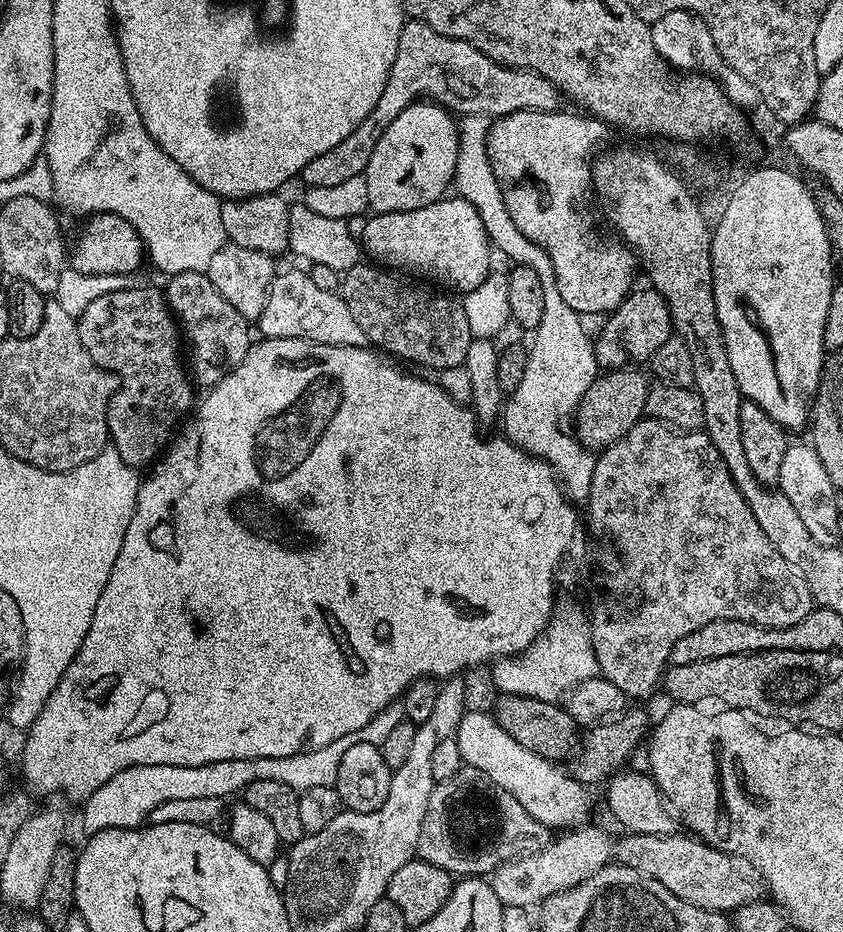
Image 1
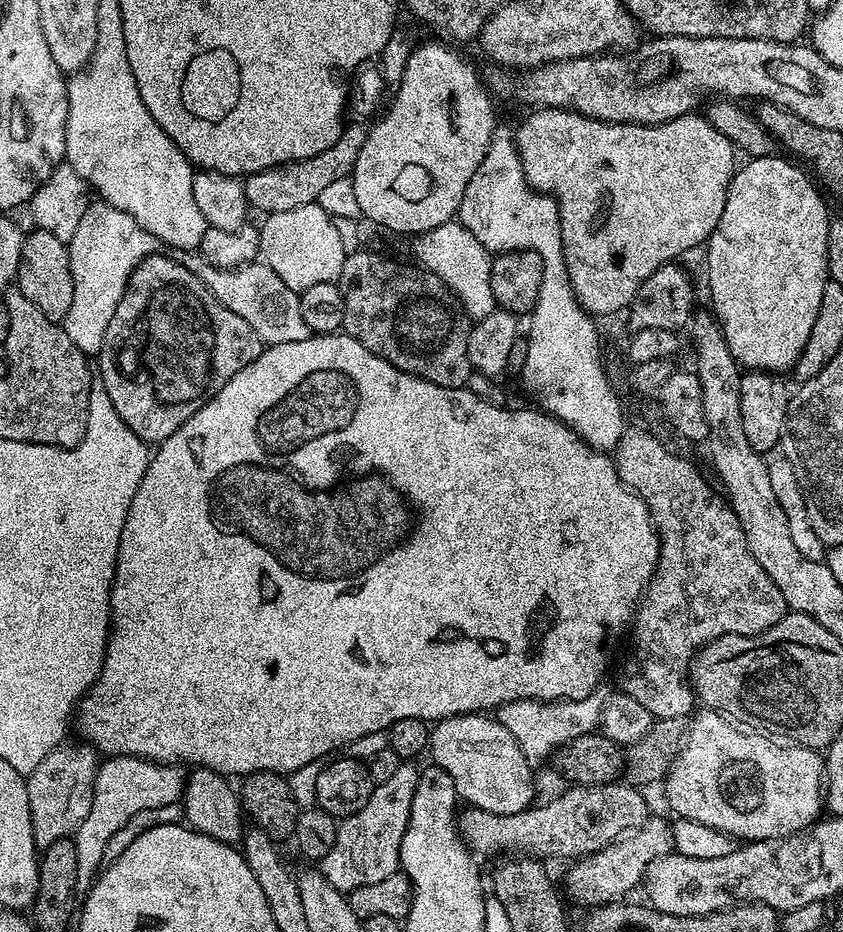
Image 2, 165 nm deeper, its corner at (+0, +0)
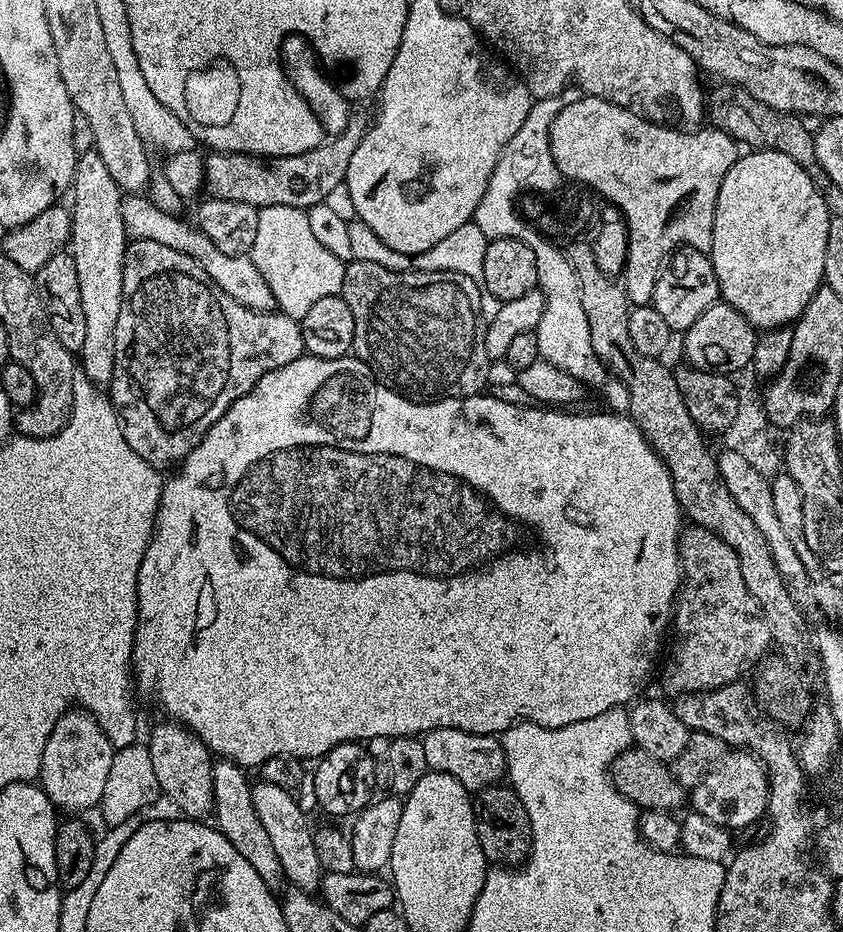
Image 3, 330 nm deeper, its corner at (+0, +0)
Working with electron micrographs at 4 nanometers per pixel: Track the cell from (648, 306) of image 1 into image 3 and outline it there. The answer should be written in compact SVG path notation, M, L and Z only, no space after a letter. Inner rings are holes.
M676 248L660 271L650 303L654 310L658 310L658 314L662 314L666 326L670 326L673 333L683 334L719 300L720 287L711 255L707 251L699 252L696 248Z

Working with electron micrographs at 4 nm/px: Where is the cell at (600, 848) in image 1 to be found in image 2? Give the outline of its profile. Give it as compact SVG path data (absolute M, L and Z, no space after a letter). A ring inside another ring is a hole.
M649 823L647 826L631 833L627 838L621 838L615 844L606 846L601 852L577 859L576 864L568 872L568 892L574 899L587 906L599 906L619 901L627 892L641 887L647 877L649 868L657 860L663 859L674 844L674 836L658 825Z

